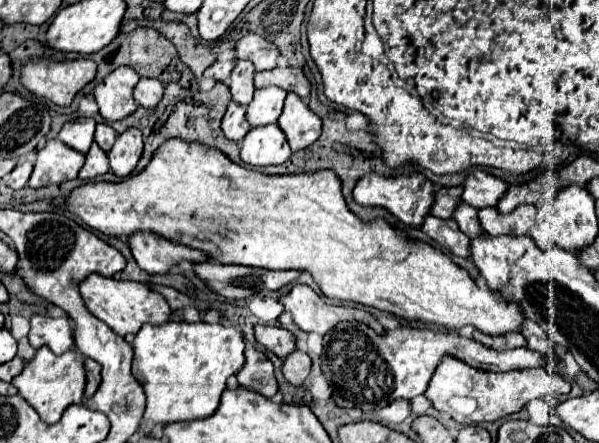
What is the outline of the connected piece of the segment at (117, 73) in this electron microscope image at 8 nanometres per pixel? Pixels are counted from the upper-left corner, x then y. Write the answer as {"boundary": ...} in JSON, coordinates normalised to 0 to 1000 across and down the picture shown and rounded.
{"boundary":[[[200,149],[157,194],[157,221],[177,275],[204,271],[207,262],[227,248],[220,199],[224,185],[230,185],[230,176],[234,172],[217,149]]]}

